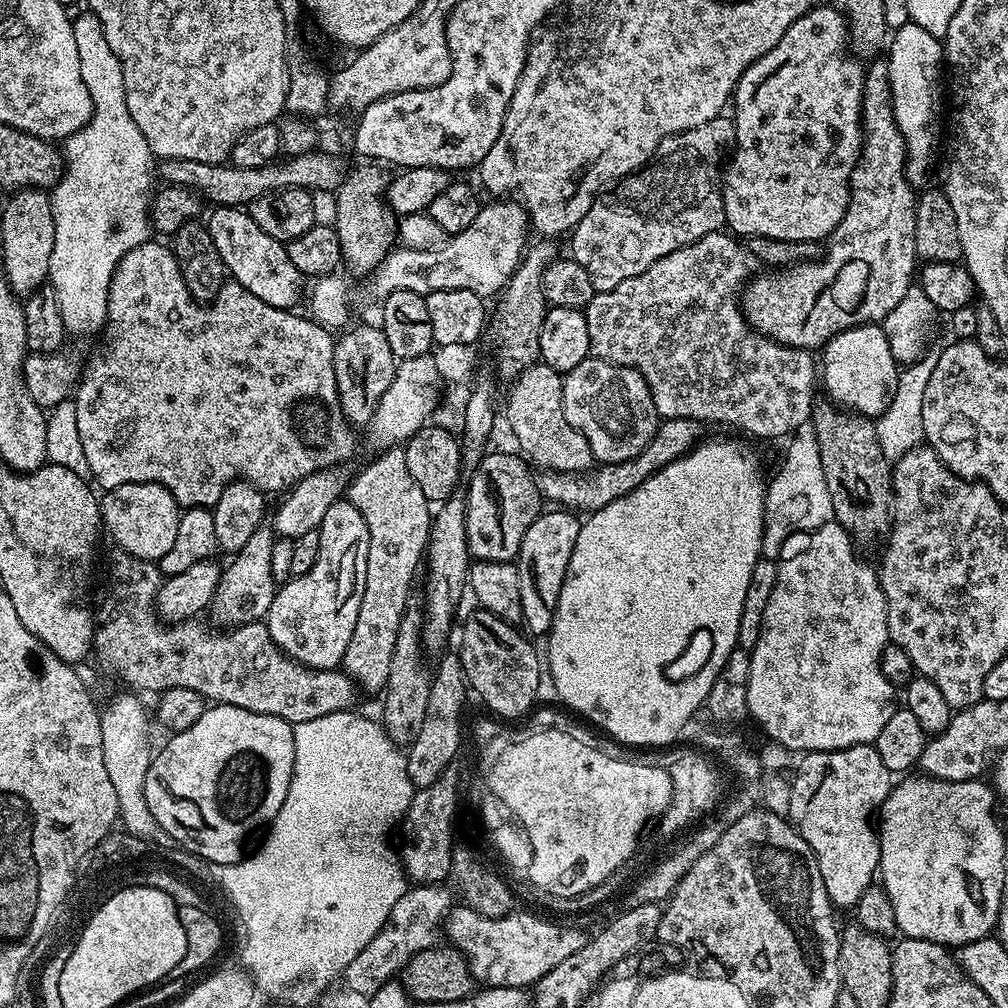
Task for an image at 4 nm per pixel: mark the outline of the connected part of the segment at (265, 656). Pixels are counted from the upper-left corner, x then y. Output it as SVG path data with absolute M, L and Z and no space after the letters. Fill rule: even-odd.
M127 554L117 555L116 569L113 570L112 576L116 580L120 580L116 584L116 600L120 605L105 618L104 621L99 621L98 627L94 632L94 656L100 659L102 667L108 671L113 672L114 675L118 676L122 683L129 684L132 689L137 693L143 694L142 692L153 692L153 694L159 694L164 691L165 688L177 688L178 686L186 686L186 690L194 690L198 694L204 696L205 701L215 702L218 704L229 704L230 706L238 706L244 710L250 710L251 712L258 712L260 714L266 714L267 716L277 716L283 720L288 721L289 724L295 726L302 722L310 722L314 718L322 718L326 714L334 714L335 712L342 712L353 707L352 703L356 700L356 692L358 693L357 685L354 683L351 676L343 670L337 670L335 668L308 668L305 664L299 664L297 660L290 659L289 656L285 656L281 652L279 646L277 646L268 633L267 623L257 622L254 624L241 624L233 627L231 630L220 630L224 632L211 632L208 628L203 628L202 625L196 624L195 619L185 620L183 622L172 622L165 626L152 614L150 608L152 606L152 596L154 597L159 593L160 586L162 583L162 573L155 563L152 562L141 562L135 560L133 556Z

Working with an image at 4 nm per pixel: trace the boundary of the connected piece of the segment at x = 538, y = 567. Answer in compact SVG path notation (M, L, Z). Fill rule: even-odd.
M541 511L540 516L530 526L530 530L526 530L518 557L524 615L522 624L533 637L540 636L540 638L547 637L552 629L558 594L562 588L566 570L570 566L570 554L574 554L574 542L578 542L578 530L582 523L581 517L571 511L552 511L556 512Z

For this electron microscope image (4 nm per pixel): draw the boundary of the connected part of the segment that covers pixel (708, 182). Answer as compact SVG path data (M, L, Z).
M721 114L702 126L666 137L644 167L601 187L592 198L590 210L586 210L570 233L571 259L577 260L586 274L590 274L590 282L596 293L614 290L618 282L626 282L626 278L642 274L642 270L658 262L658 258L725 227L724 198L718 183L718 172L716 176L716 163L724 148L731 149L735 143L736 121L731 115Z

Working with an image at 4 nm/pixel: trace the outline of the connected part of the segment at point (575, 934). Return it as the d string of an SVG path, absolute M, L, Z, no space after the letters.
M453 907L443 925L449 936L451 947L457 948L468 962L468 969L477 981L487 982L494 988L525 989L535 985L562 958L568 958L577 950L582 950L586 939L576 928L560 929L558 925L535 916L532 912L513 910L502 918L486 918L472 908Z

